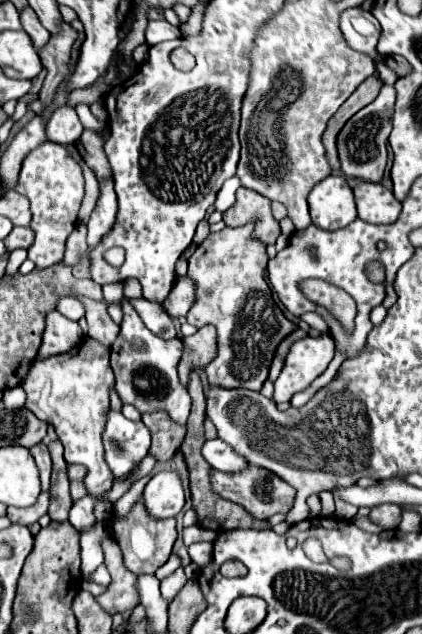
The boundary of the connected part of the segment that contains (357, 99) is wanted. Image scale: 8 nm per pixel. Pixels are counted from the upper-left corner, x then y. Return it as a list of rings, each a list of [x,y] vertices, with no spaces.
[[[377,74],[369,76],[365,82],[359,84],[359,88],[349,96],[349,100],[337,110],[337,114],[329,120],[327,124],[327,130],[323,134],[323,144],[327,148],[327,160],[333,168],[333,174],[341,174],[341,166],[339,166],[339,156],[337,156],[337,146],[335,146],[335,140],[337,140],[337,134],[341,132],[341,128],[345,126],[345,122],[355,114],[359,112],[363,106],[367,106],[369,102],[373,102],[377,98],[377,94],[381,92],[383,88],[383,82]]]

